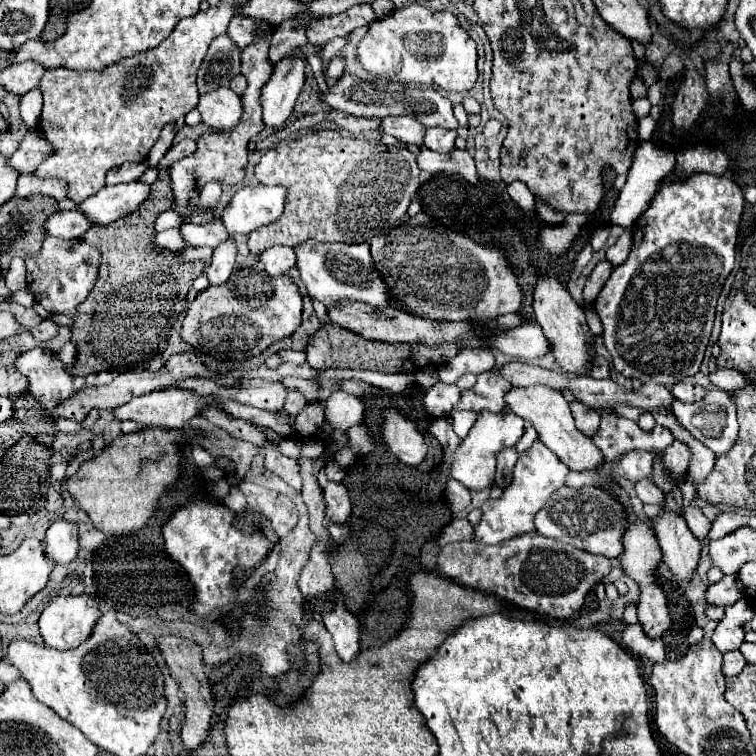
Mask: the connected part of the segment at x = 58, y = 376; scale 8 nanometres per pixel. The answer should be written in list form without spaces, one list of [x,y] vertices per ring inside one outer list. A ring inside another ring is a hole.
[[[29,349],[15,359],[15,369],[29,381],[29,393],[51,409],[75,393],[73,379],[61,359],[49,349]]]

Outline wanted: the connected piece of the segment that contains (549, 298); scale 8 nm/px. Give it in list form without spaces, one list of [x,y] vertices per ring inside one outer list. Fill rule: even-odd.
[[[551,275],[537,277],[537,283],[533,287],[533,311],[535,311],[535,321],[543,327],[547,339],[553,345],[551,353],[555,355],[557,363],[571,373],[585,373],[589,363],[587,345],[593,343],[589,327],[585,323],[585,311],[573,301],[569,291],[563,287],[563,283],[557,277]]]

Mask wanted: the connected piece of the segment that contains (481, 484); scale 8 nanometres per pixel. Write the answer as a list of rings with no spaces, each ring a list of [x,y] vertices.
[[[505,407],[503,413],[491,413],[483,411],[479,413],[475,425],[471,427],[465,441],[461,441],[461,447],[455,453],[453,465],[451,465],[451,477],[463,483],[467,489],[485,489],[495,483],[495,453],[513,447],[523,435],[523,419],[517,417],[509,407]]]

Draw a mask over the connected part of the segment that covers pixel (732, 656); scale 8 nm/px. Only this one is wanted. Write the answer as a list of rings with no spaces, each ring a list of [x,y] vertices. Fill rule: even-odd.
[[[731,651],[723,655],[723,673],[725,675],[737,675],[745,667],[745,657],[741,651]]]

